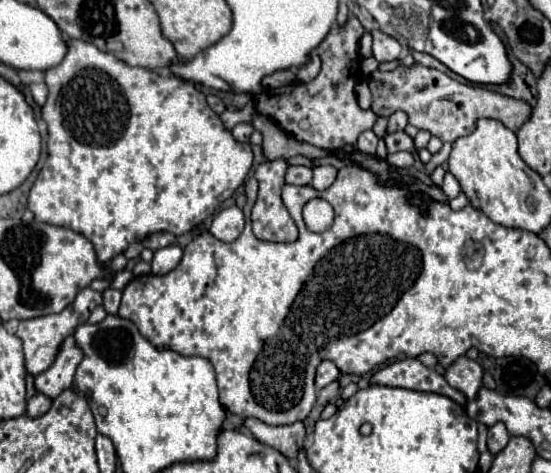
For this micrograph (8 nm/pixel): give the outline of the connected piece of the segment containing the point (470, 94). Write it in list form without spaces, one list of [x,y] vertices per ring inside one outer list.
[[[414,64],[412,68],[398,66],[392,72],[372,72],[370,74],[370,92],[372,92],[372,110],[376,116],[390,116],[396,110],[404,110],[408,120],[418,130],[428,130],[432,136],[438,136],[442,142],[454,142],[456,138],[468,136],[476,128],[476,120],[494,118],[500,120],[506,128],[518,130],[530,116],[530,106],[522,100],[512,100],[502,94],[478,88],[474,84],[462,84],[450,76]]]

